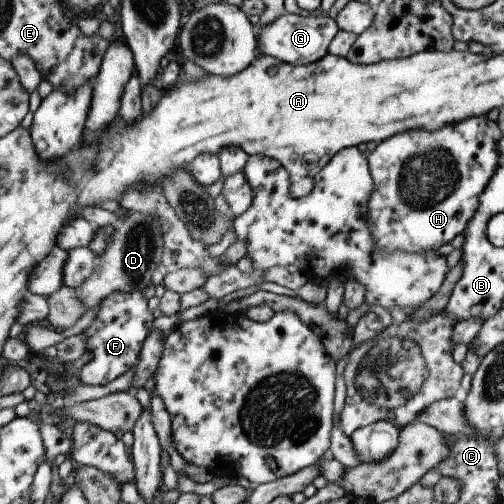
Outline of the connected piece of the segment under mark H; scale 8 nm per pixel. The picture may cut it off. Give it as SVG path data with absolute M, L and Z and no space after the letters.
M471 116L457 124L447 124L437 132L407 130L377 144L377 148L368 153L373 181L369 225L375 246L385 254L391 254L396 248L407 251L407 254L419 254L435 251L451 242L457 234L462 234L477 208L479 195L500 164L497 144L501 137L496 121L489 121L486 116Z

